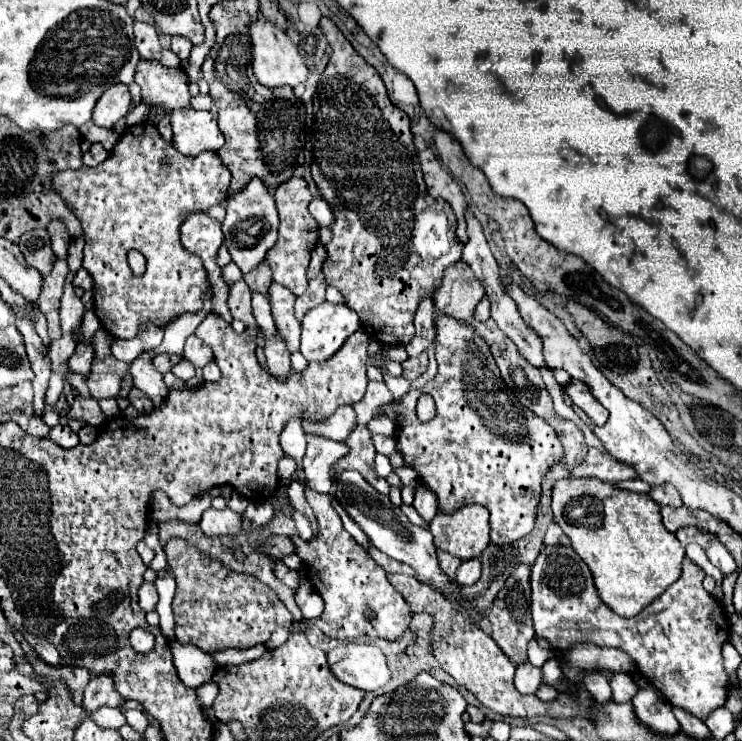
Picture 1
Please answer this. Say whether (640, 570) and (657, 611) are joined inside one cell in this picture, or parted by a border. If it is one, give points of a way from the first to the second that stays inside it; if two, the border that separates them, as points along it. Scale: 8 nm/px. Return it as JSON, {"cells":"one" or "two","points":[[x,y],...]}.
{"cells":"two","points":[[630,618],[640,614],[646,606],[657,600],[666,591],[666,588],[675,582]]}

